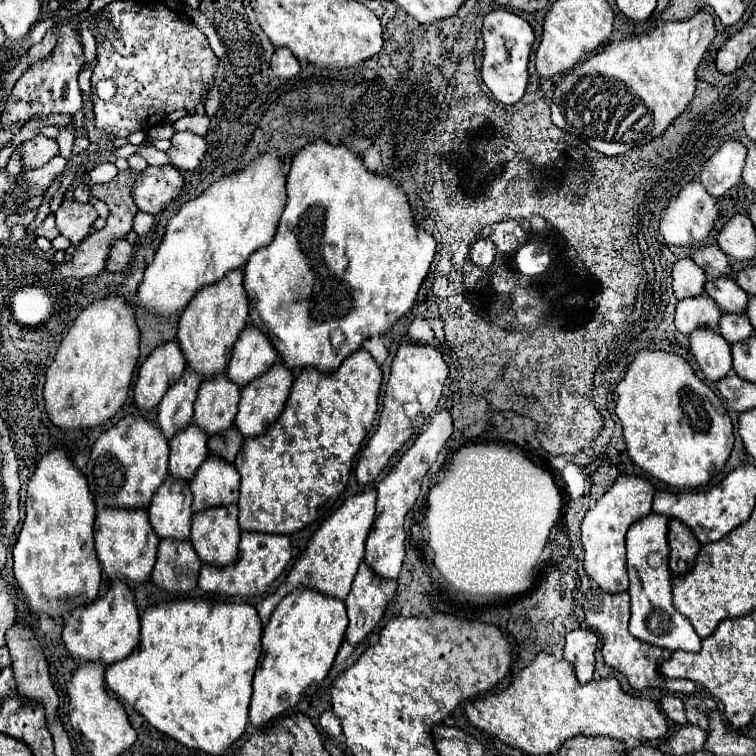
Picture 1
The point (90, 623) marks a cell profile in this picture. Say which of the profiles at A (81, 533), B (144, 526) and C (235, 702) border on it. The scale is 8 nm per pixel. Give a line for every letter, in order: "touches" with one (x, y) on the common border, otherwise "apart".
A: touches (87, 602)
B: touches (120, 580)
C: touches (136, 645)

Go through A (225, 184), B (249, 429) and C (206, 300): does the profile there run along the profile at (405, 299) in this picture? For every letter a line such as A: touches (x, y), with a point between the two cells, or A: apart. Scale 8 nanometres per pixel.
A: touches (276, 225)
B: touches (286, 366)
C: touches (246, 296)

